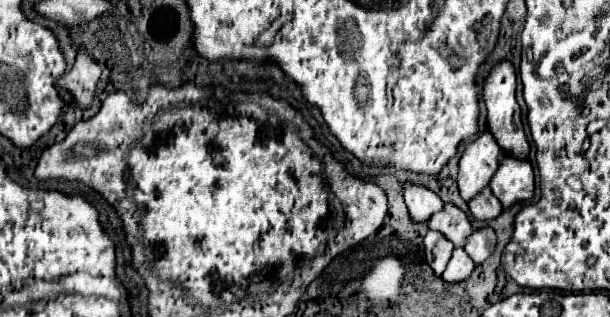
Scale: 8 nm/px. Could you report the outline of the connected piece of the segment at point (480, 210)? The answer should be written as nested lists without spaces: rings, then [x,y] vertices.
[[[483,189],[473,201],[469,201],[469,209],[473,213],[473,217],[477,221],[493,221],[499,217],[501,213],[501,205],[499,205],[499,199],[491,193],[491,189]]]

